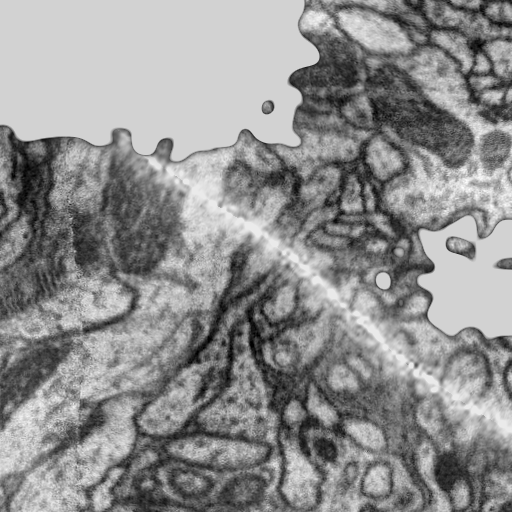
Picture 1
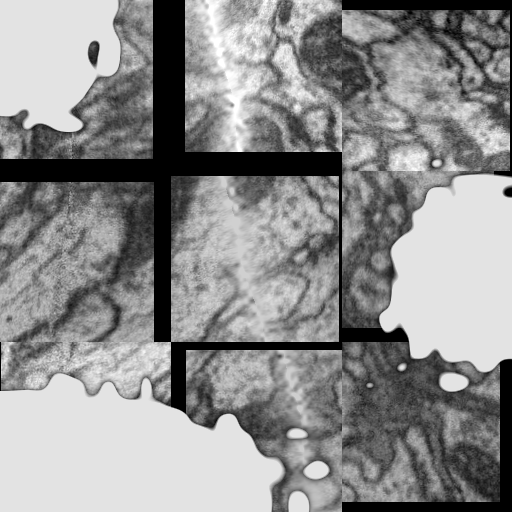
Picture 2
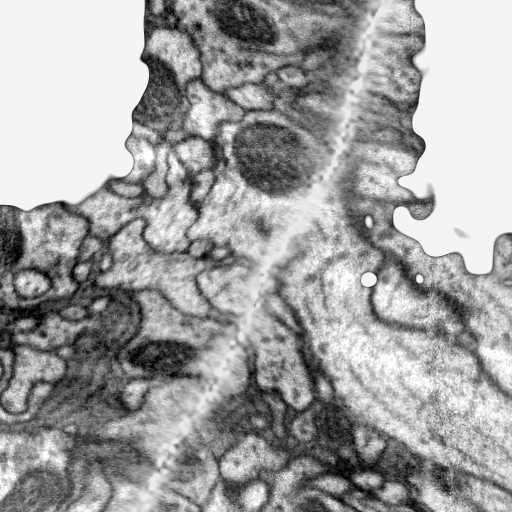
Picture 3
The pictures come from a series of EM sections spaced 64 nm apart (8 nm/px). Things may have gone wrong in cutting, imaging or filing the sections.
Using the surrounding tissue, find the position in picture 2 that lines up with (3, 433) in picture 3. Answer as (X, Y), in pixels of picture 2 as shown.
(492, 400)

